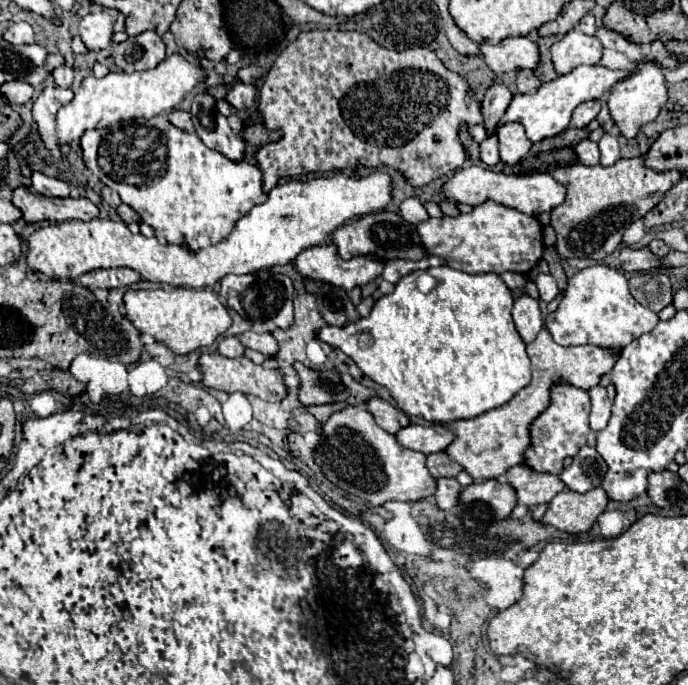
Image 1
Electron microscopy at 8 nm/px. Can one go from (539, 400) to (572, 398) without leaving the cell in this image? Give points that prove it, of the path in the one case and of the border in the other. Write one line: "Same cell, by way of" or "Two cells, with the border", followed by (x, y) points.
Two cells, with the border (526, 453), (531, 445), (530, 427), (540, 416), (540, 413), (543, 413), (550, 406), (553, 386), (558, 386), (560, 383), (568, 384), (588, 392)

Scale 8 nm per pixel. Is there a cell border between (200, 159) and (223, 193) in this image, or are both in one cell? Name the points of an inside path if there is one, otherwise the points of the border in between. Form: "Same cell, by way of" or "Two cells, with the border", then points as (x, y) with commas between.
Same cell, by way of (201, 172)

